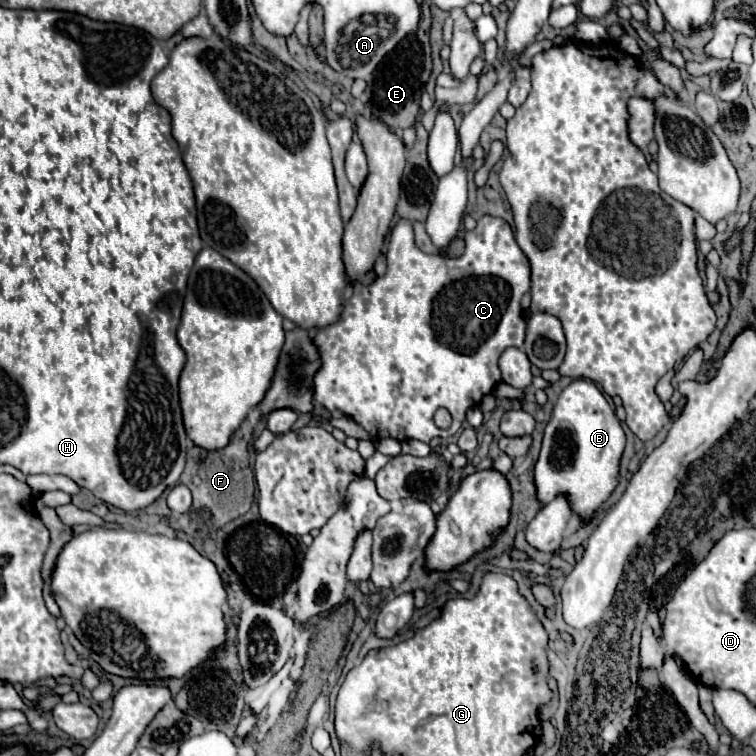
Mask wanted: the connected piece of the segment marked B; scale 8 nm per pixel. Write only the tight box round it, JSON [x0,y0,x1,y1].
[535,379,625,523]

